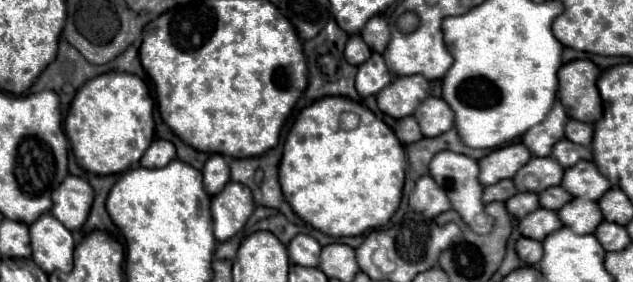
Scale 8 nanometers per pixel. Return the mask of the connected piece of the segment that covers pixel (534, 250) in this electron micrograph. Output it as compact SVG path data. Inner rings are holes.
M520 237L516 241L516 253L518 257L528 263L528 265L538 265L542 259L542 243L528 239L528 237Z

